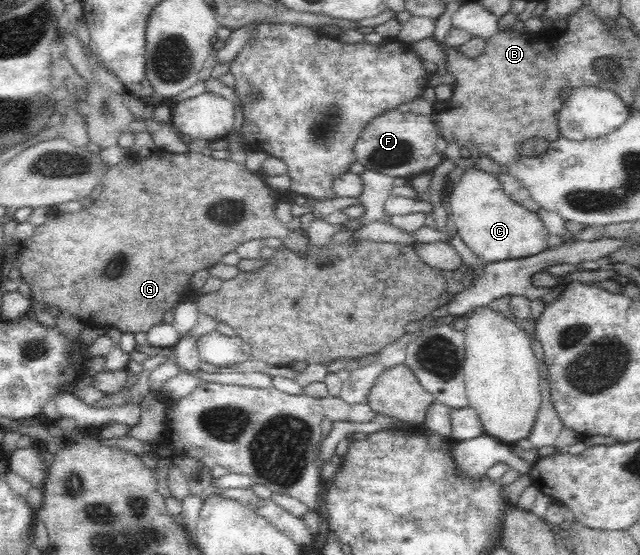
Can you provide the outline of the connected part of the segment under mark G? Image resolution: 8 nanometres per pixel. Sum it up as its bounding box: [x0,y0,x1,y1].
[19,148,307,333]

